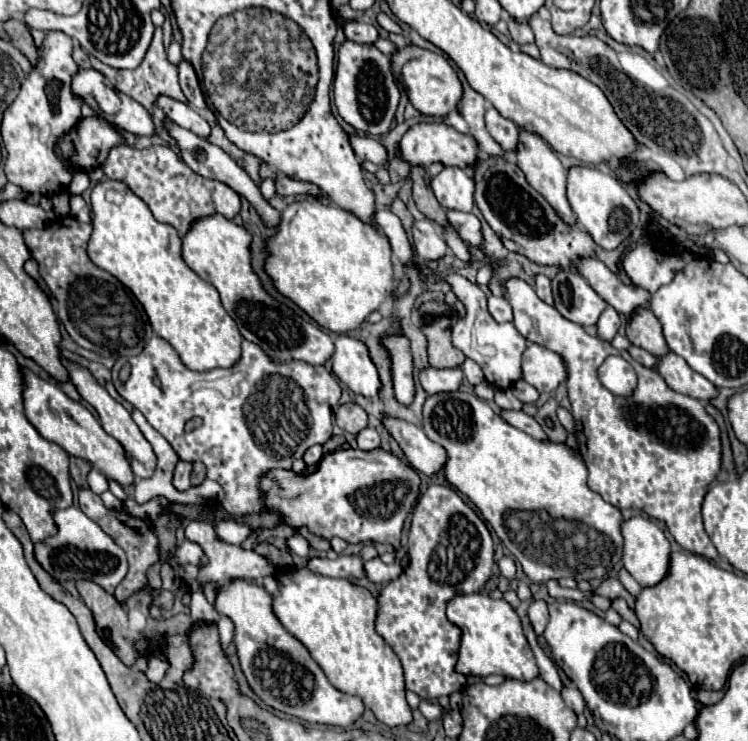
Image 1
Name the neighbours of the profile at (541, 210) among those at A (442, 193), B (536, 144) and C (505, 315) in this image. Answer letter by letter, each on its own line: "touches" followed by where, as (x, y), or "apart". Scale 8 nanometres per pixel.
A: touches (473, 194)
B: touches (541, 195)
C: apart

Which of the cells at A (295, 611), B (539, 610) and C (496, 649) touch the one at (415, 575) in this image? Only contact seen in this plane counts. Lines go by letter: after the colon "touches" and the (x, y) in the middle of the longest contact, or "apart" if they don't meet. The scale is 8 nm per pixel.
A: touches (389, 644)
B: apart
C: touches (458, 628)

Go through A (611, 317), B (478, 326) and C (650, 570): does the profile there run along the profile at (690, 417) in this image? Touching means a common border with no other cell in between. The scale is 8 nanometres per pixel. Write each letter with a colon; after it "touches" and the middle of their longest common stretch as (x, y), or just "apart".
A: touches (603, 338)
B: touches (519, 332)
C: touches (649, 517)

